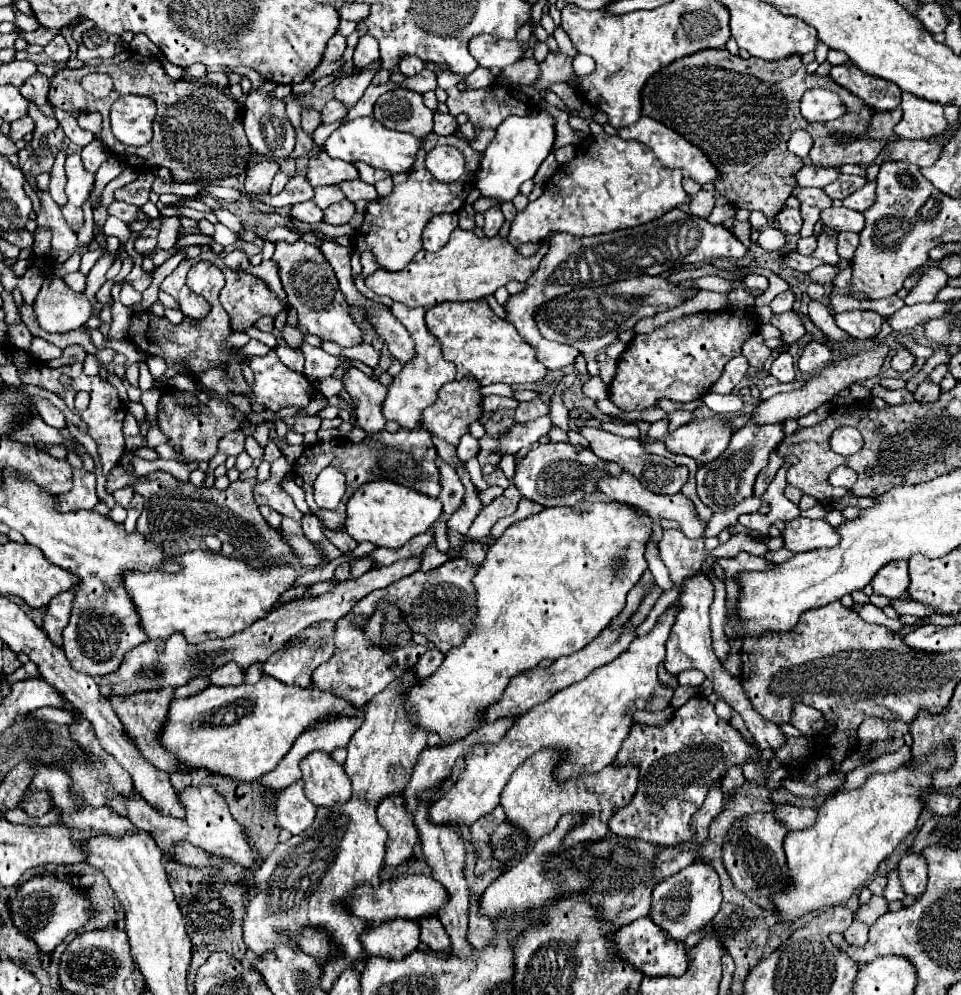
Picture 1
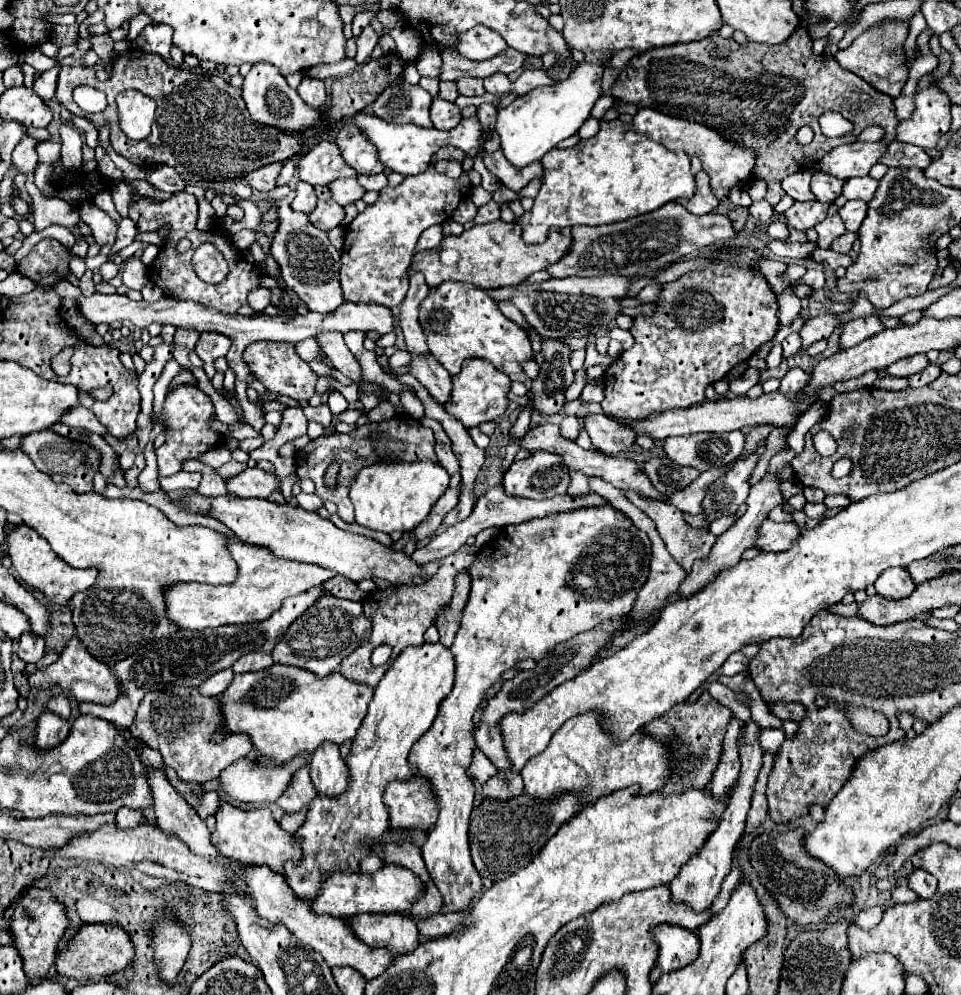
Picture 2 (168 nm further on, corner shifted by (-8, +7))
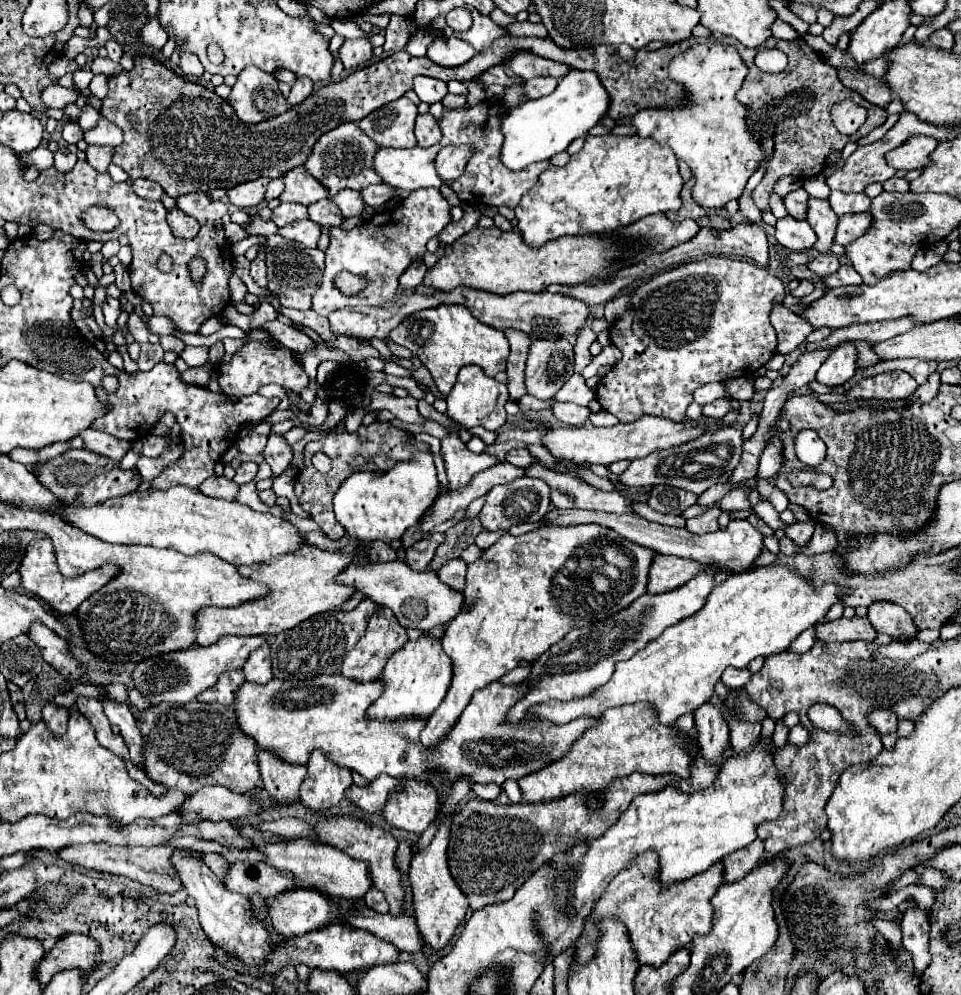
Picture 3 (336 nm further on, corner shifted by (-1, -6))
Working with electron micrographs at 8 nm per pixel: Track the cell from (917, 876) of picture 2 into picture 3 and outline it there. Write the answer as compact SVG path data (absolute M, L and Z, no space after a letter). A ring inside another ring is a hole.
M909 900L911 906L903 914L901 920L901 930L903 930L903 946L913 958L913 968L915 976L921 976L925 968L931 964L931 954L929 954L929 920L919 906Z

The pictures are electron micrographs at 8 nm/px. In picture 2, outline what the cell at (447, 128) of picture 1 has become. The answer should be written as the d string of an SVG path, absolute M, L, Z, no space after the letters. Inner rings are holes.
M434 99L432 107L430 107L430 117L432 117L434 127L444 129L444 131L456 127L462 121L462 113L456 107L456 103L450 103L444 99Z

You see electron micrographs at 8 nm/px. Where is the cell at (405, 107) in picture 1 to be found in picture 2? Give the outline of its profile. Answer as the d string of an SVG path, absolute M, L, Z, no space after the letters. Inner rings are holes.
M390 85L374 101L374 115L388 123L416 123L420 127L432 127L430 121L432 95L420 85Z

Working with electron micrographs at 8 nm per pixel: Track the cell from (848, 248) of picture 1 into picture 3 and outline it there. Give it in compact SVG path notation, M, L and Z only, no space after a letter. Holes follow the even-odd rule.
M819 254L817 258L813 258L807 268L811 272L815 272L819 278L825 278L829 274L835 274L839 270L839 258L835 254Z

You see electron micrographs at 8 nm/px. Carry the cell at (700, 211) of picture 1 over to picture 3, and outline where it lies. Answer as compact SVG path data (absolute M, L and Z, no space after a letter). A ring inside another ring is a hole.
M689 178L689 180L683 184L683 190L681 190L683 206L681 206L677 212L667 212L667 216L669 216L671 222L681 222L681 220L685 220L685 218L697 220L697 218L703 218L703 216L705 216L705 210L703 210L701 206L697 206L697 202L693 202L693 198L691 198L691 188L693 188L693 178Z

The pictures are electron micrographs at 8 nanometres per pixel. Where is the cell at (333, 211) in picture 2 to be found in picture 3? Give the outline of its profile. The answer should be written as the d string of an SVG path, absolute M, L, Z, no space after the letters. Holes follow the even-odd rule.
M297 220L293 224L287 224L287 226L279 228L279 234L287 240L301 242L307 248L315 248L317 240L319 240L319 234L321 234L321 228L313 220Z

